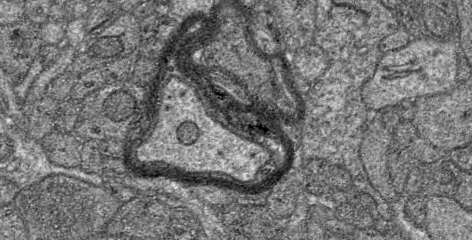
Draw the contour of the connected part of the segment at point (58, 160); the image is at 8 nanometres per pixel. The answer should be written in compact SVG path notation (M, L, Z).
M55 130L41 140L50 161L66 168L80 166L81 142L74 133L62 133Z

